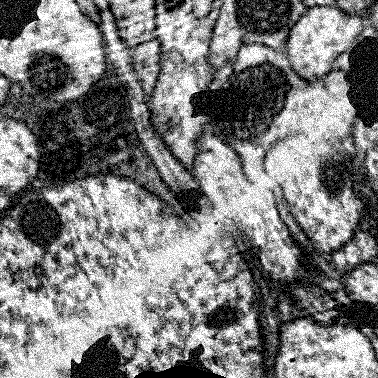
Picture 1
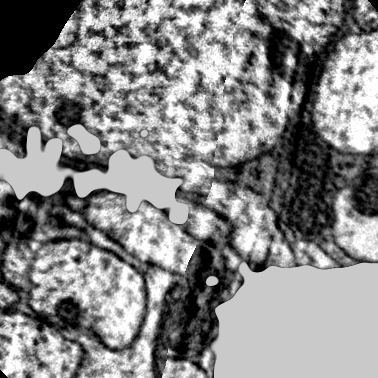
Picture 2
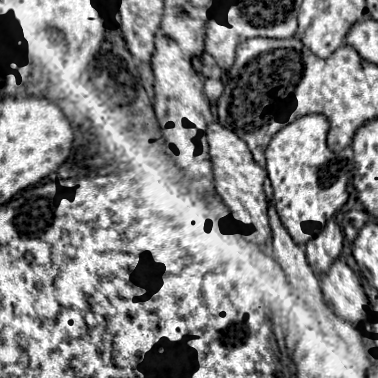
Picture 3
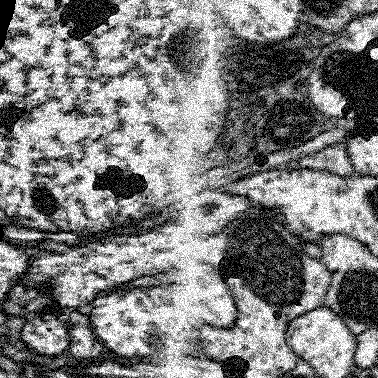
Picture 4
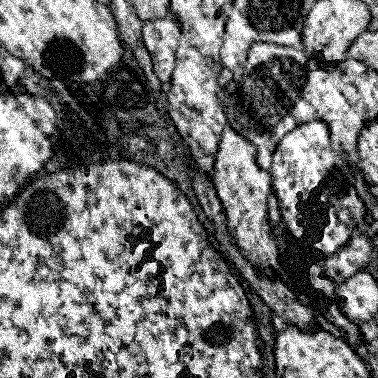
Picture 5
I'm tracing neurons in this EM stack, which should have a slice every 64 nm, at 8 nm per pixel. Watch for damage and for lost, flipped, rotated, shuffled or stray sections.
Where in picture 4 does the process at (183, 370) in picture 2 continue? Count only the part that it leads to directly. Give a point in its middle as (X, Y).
(319, 337)

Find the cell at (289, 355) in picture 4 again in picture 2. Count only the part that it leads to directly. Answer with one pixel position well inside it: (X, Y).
(188, 303)

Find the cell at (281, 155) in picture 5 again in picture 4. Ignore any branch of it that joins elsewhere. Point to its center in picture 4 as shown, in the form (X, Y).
(142, 321)

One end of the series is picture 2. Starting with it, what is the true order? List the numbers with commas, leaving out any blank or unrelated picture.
2, 3, 5, 1, 4

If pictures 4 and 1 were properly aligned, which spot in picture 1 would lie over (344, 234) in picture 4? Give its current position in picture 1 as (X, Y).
(206, 40)

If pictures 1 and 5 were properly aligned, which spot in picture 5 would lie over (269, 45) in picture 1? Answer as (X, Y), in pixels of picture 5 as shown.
(278, 42)

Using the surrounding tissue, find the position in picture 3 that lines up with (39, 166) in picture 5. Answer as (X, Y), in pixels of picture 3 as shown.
(38, 177)

